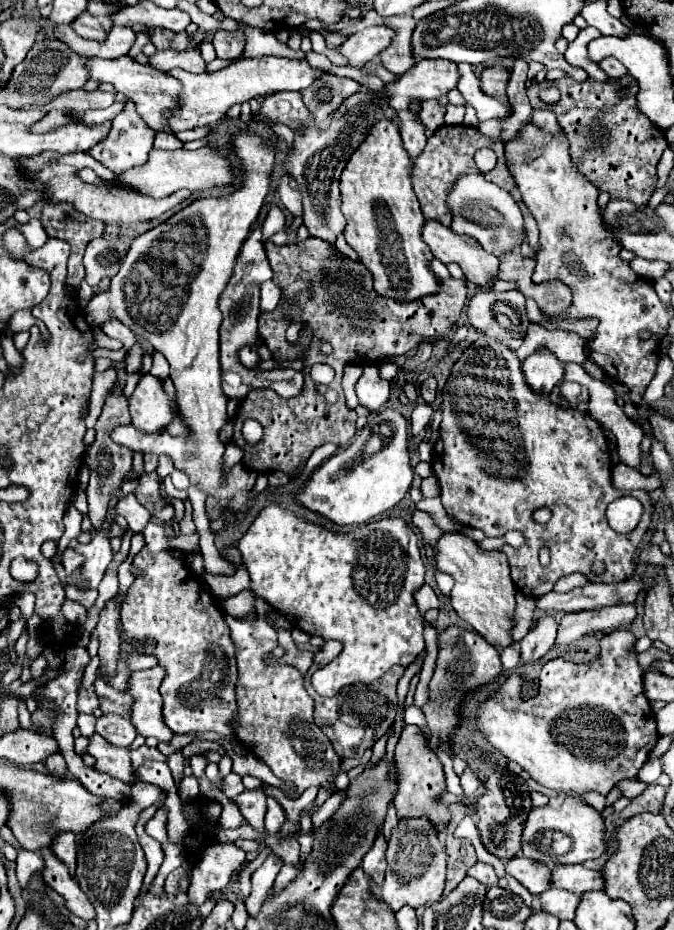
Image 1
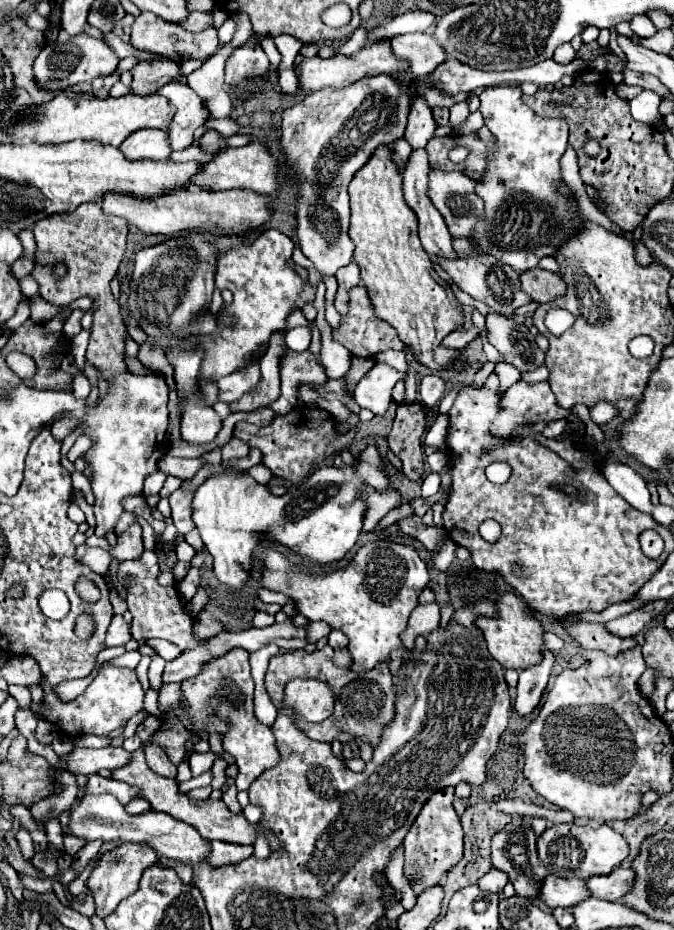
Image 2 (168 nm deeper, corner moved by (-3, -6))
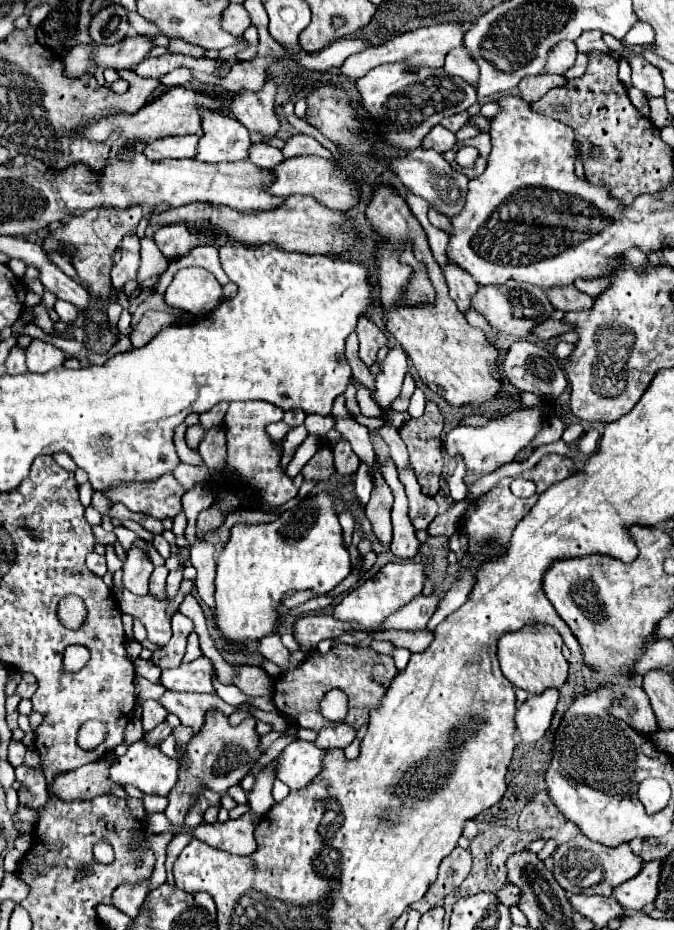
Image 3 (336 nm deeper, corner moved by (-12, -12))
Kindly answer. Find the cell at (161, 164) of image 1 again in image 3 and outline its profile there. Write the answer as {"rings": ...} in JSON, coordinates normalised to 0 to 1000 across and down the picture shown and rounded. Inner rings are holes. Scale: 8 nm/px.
{"rings":[[[473,168],[423,170],[402,185],[408,187],[408,194],[396,200],[396,204],[402,204],[402,209],[417,211],[417,213],[429,211],[429,209],[464,211],[473,219],[479,219],[479,222],[485,222],[491,226],[518,226],[533,215],[533,209],[524,202],[521,194],[515,189],[509,189],[509,187],[500,187],[497,176],[491,172],[482,172],[482,170],[473,170]]]}

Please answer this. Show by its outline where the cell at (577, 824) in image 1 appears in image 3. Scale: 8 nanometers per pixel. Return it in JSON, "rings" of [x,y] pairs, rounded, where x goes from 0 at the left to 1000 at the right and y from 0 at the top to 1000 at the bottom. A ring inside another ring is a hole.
{"rings":[[[859,897],[850,903],[832,908],[820,918],[820,942],[835,957],[844,961],[895,961],[907,963],[909,955],[930,948],[942,940],[948,940],[954,925],[936,916],[933,908],[901,912],[889,905],[877,905],[871,899]],[[853,912],[865,912],[877,918],[877,927],[853,927]]]}

